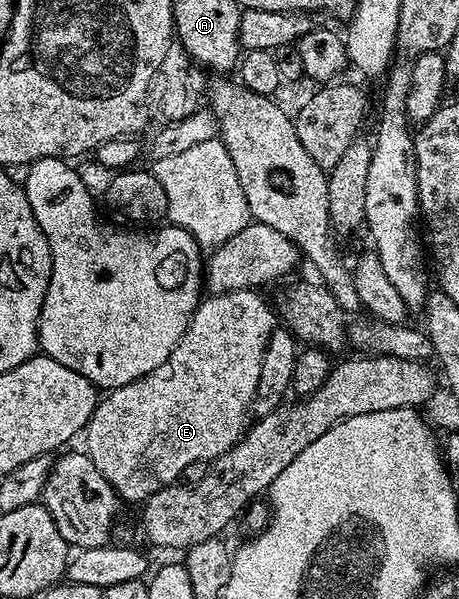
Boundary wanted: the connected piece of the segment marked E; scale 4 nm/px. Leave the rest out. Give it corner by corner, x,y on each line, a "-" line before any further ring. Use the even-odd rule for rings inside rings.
255,289
234,291
233,293
223,293
221,295
208,294
193,313
181,341
177,341
173,353
169,353
169,357
160,367
153,369
153,373
149,373
129,385
121,385
108,390
100,398
85,428
85,436
87,435
85,454
93,461
93,465
97,465
97,469
101,469
101,477
105,477
105,481
109,481
109,485
113,485
113,489
119,494
120,500
127,502
128,499
129,502
136,503
136,505
142,504
150,495
157,493
162,487
172,486
182,476
186,467
193,465
193,461
205,461
210,464
218,459
220,455
224,455
238,439
243,438
244,430
249,423
249,412
257,389
257,381
261,377
261,357
265,357
267,342
277,325
276,312
273,307
273,312
271,312
270,305
259,295
262,294

